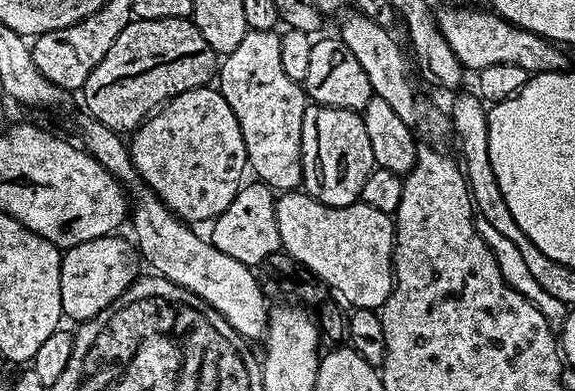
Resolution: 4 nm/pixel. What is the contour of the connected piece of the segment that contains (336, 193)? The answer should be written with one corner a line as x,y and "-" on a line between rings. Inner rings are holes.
307,106
302,126
302,187
307,194
332,207
357,203
364,189
364,181
368,181
375,166
372,141
368,141
368,133
359,112
335,107

